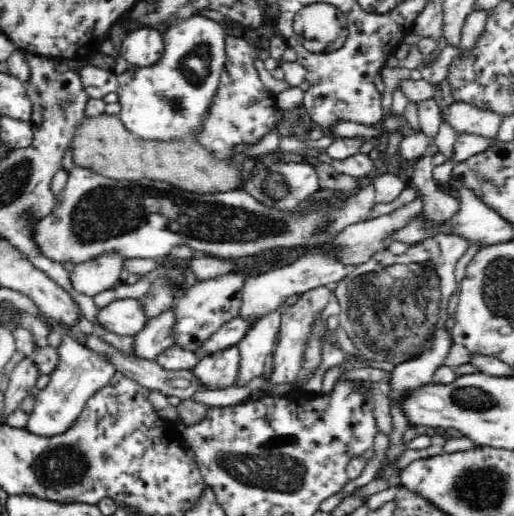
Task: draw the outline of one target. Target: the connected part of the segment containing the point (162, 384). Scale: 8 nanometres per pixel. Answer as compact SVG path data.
M89 335L87 337L87 348L94 350L95 352L104 352L111 362L114 362L115 368L127 375L131 380L138 382L141 386L148 388L150 391L157 391L161 394L168 396L175 396L181 400L193 399L193 395L197 392L204 391L206 386L199 380L193 369L187 368L187 370L165 370L156 360L150 361L135 357L135 355L127 355L122 351L114 349L113 346L105 343L99 335Z

